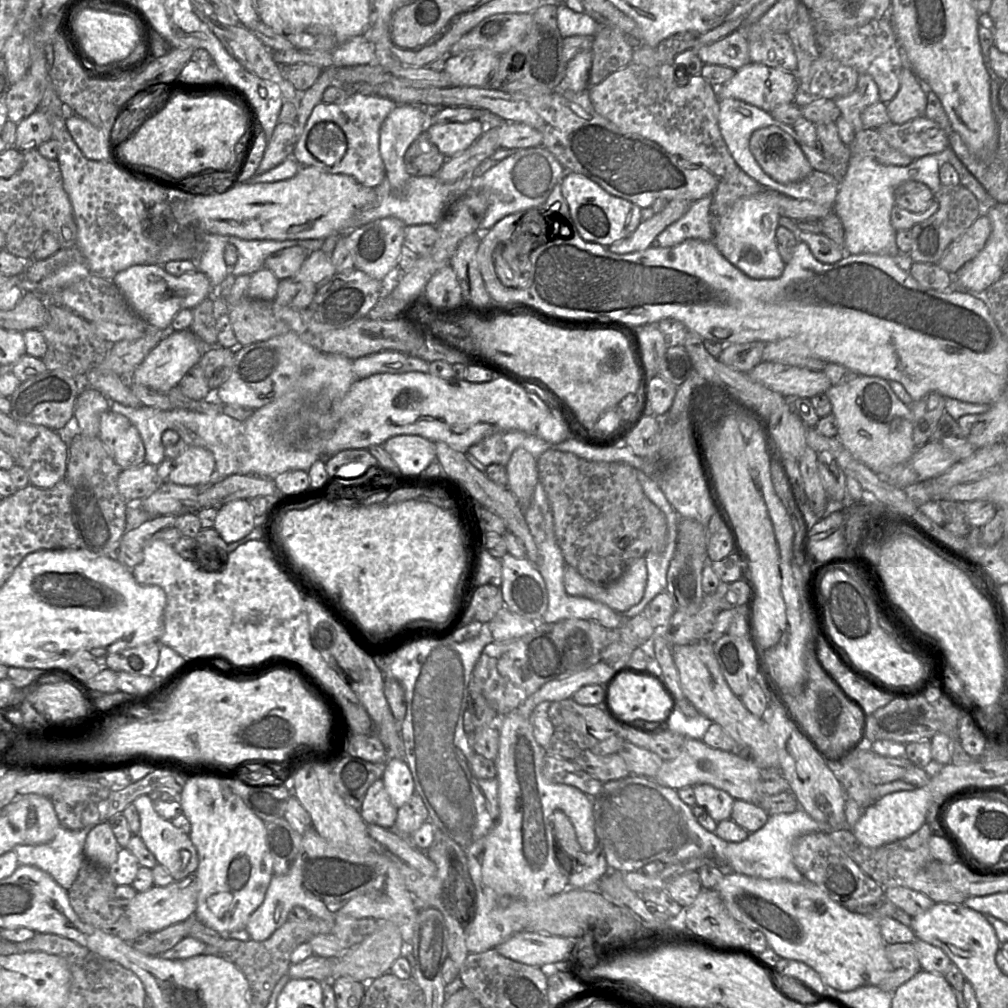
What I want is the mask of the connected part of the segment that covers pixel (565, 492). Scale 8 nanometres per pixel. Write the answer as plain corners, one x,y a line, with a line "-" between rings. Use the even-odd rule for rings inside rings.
553,449
542,453
536,463
564,561
584,578
598,585
610,584
633,560
648,552
663,551
667,521
645,495
637,469
624,462
588,461

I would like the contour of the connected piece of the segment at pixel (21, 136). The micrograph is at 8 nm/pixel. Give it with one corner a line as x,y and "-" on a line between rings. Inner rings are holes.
40,107
17,124
14,147
19,151
37,149
52,137
50,121

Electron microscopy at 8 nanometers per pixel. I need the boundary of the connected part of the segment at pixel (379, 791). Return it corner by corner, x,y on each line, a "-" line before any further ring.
382,778
369,787
359,812
366,824
394,828
398,809
391,803

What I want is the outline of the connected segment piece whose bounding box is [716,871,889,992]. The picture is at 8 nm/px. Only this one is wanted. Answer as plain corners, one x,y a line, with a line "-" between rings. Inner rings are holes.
724,871
724,877
718,883
716,890
719,892
728,912
738,921
745,924
752,931
762,932
767,940
768,946
773,949
781,958
803,962
813,968
822,978
825,985
831,991
851,991
864,986
878,986
887,976
889,962
886,955
886,942
884,941
879,927
879,917
849,911
813,883
794,883
785,879
761,879
738,874
732,871

